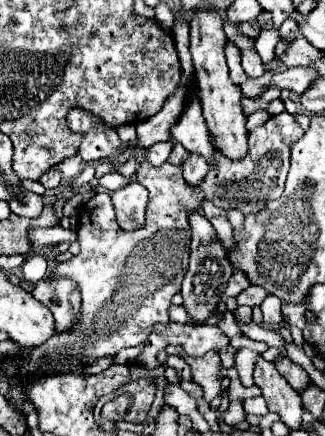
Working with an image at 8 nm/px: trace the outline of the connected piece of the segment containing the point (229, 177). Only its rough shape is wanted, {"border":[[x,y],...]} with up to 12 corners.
{"border":[[291,114],[249,132],[249,154],[223,160],[199,188],[243,214],[281,196],[289,148],[303,128]]}

